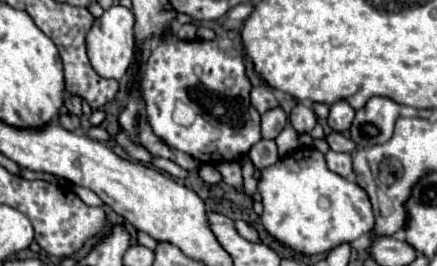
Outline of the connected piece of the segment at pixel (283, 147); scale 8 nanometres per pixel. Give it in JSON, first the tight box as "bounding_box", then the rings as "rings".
{"bounding_box":[276,125,298,157],"rings":[[[286,125],[286,129],[276,137],[276,145],[278,145],[280,157],[290,155],[298,147],[298,133],[290,125]]]}

